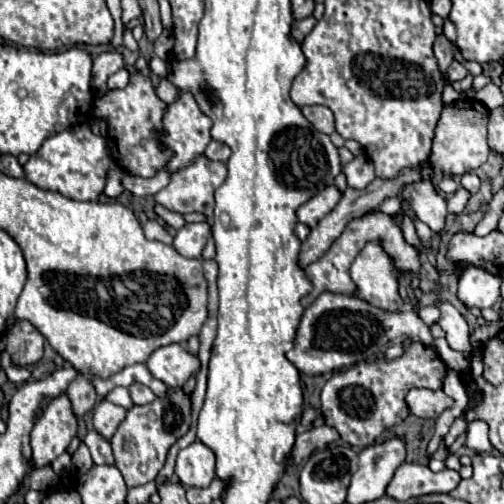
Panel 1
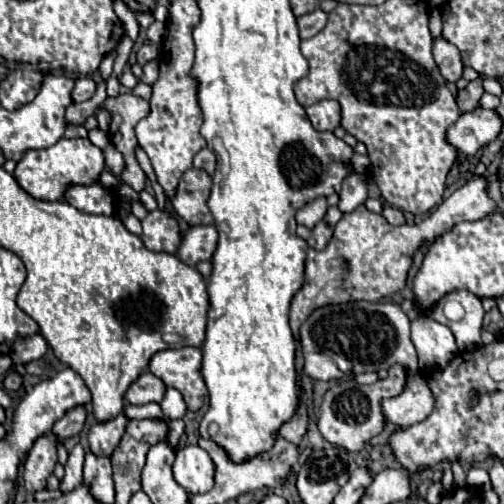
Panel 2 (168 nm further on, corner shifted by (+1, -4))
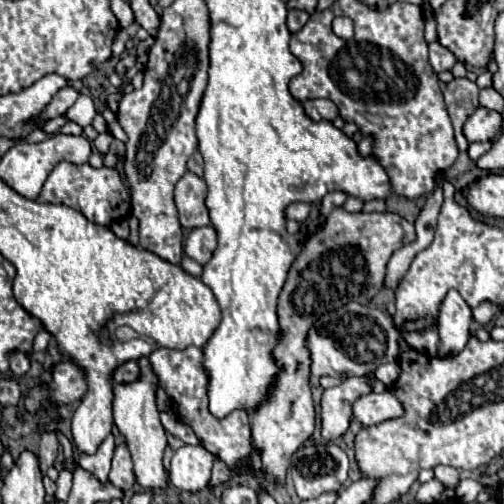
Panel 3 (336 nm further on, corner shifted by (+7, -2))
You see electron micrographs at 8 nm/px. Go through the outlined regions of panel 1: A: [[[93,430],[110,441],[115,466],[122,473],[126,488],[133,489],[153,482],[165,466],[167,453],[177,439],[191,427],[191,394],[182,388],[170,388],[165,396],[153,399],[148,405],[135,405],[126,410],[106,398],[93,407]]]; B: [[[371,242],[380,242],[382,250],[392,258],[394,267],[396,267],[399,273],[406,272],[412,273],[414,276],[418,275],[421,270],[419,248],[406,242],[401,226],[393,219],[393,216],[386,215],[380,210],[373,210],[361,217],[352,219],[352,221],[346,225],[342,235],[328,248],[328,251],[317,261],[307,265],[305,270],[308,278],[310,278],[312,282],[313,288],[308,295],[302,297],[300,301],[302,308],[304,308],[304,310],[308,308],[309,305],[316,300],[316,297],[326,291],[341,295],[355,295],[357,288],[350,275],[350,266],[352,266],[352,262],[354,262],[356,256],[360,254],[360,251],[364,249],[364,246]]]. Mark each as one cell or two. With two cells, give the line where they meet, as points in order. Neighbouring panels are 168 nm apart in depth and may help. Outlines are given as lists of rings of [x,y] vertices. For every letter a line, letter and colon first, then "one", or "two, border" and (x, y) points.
A: two, border (127, 410), (123, 420), (111, 436), (111, 440)
B: one

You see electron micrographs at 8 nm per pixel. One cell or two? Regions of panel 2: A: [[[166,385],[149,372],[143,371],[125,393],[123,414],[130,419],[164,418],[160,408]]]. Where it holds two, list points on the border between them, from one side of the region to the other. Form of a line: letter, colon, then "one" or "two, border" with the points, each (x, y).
A: two, border (126, 403), (139, 405), (147, 402), (157, 402), (159, 404)

